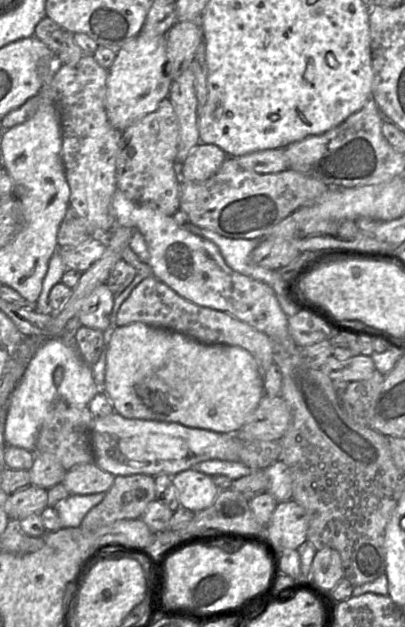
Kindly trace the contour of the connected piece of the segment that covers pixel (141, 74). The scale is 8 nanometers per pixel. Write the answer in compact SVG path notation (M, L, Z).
M139 33L126 42L116 53L115 59L108 69L107 93L105 109L110 124L123 131L134 122L157 109L159 103L168 97L172 80L165 72L167 62L166 34L148 37Z

